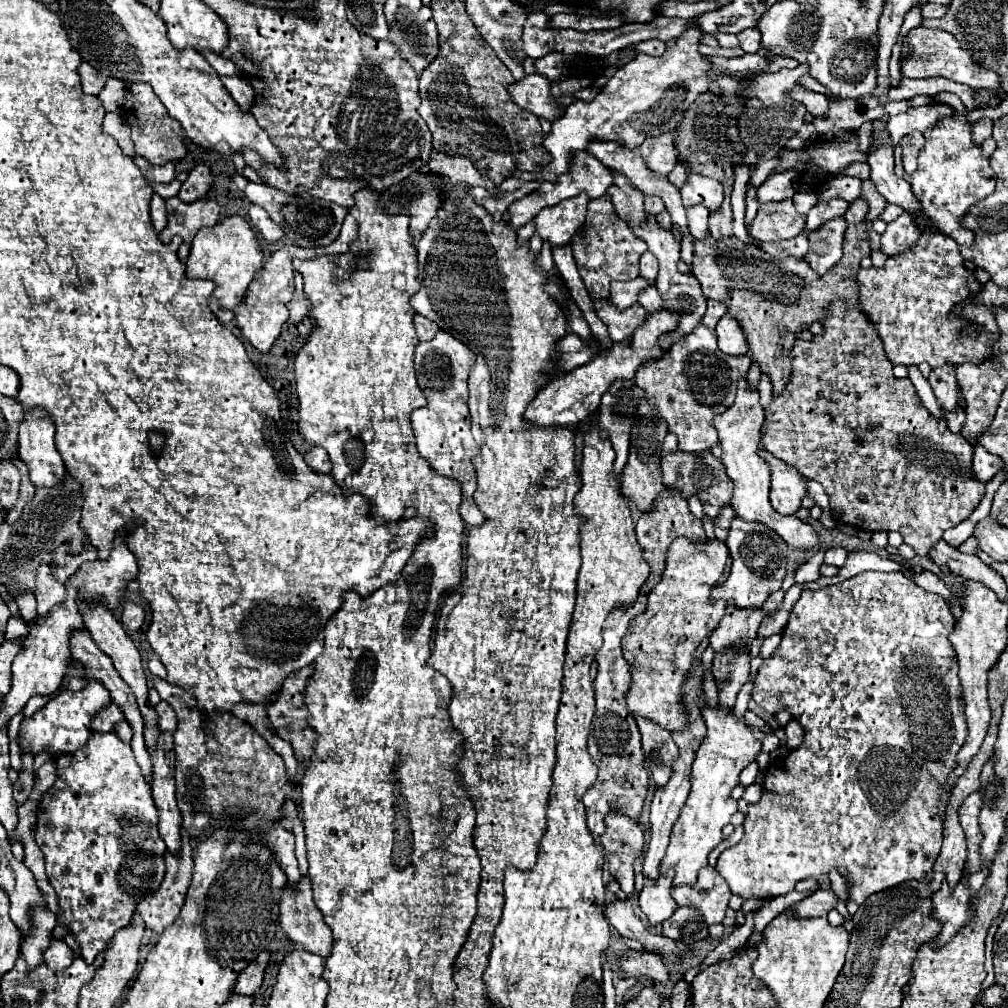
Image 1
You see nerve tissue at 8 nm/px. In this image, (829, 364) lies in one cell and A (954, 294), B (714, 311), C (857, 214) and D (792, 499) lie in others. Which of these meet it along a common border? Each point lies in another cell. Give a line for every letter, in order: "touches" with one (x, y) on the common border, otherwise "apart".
A: touches (884, 347)
B: apart
C: apart
D: touches (782, 460)

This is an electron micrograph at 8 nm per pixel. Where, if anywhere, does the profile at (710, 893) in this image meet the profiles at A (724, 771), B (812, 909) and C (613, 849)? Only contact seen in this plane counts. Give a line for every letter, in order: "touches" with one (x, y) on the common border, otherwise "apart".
A: touches (696, 879)
B: apart
C: apart

